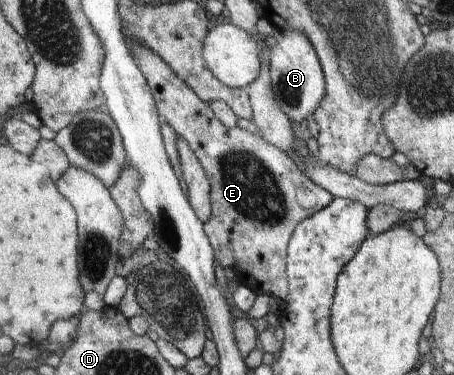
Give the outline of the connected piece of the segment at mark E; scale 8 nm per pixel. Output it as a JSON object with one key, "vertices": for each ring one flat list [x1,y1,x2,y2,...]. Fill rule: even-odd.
{"vertices":[[137,40,130,50,139,70,147,80,162,121,169,124,175,133,187,142,207,176,212,214,209,222,204,224,204,232,211,244,214,260,226,270,233,269,241,283,249,286,256,295,275,296,283,301,288,294,286,258,289,240,303,220,323,210,333,202,334,197,327,190,313,184,299,170,297,161,283,150,265,142,261,136,238,127,227,128,221,124,215,118,210,104,200,100,199,96,180,80,153,50,139,44]]}

